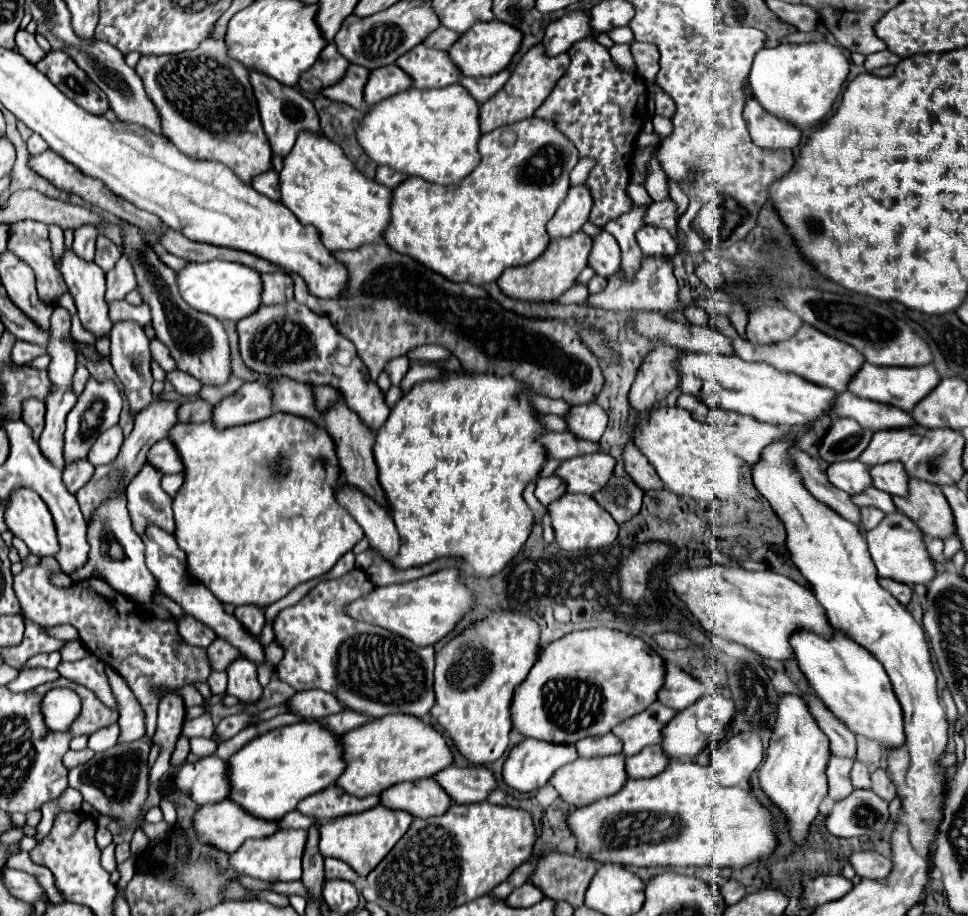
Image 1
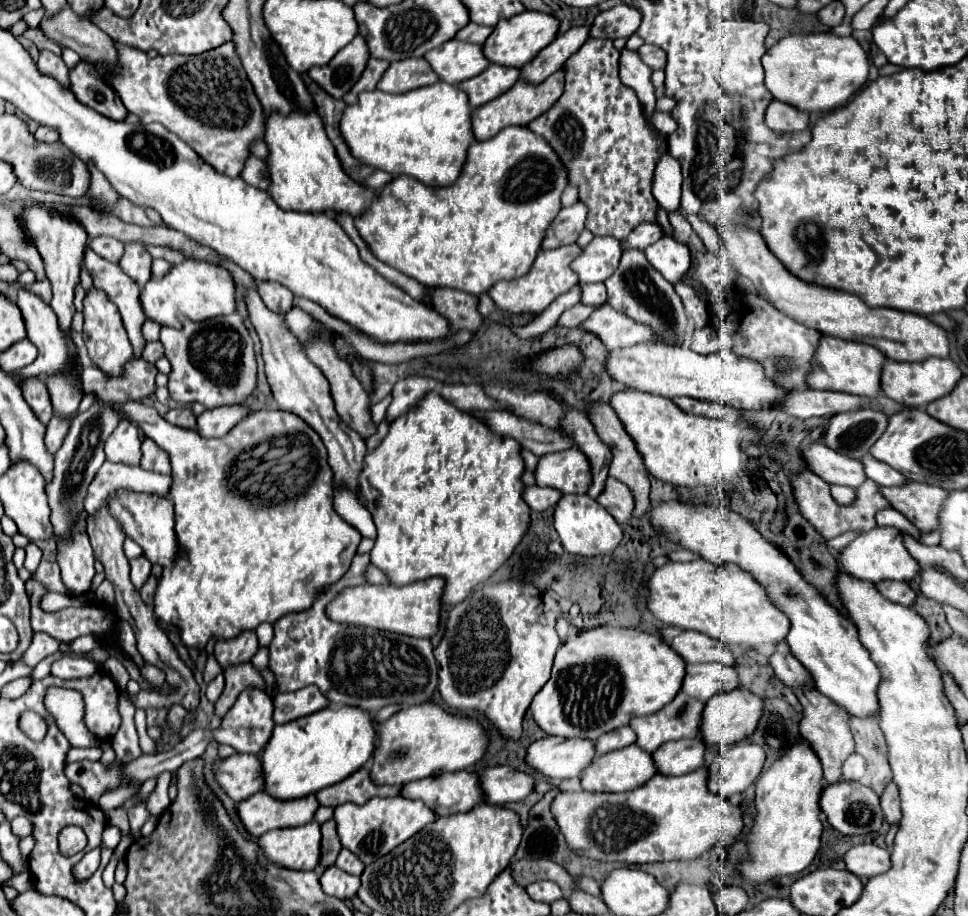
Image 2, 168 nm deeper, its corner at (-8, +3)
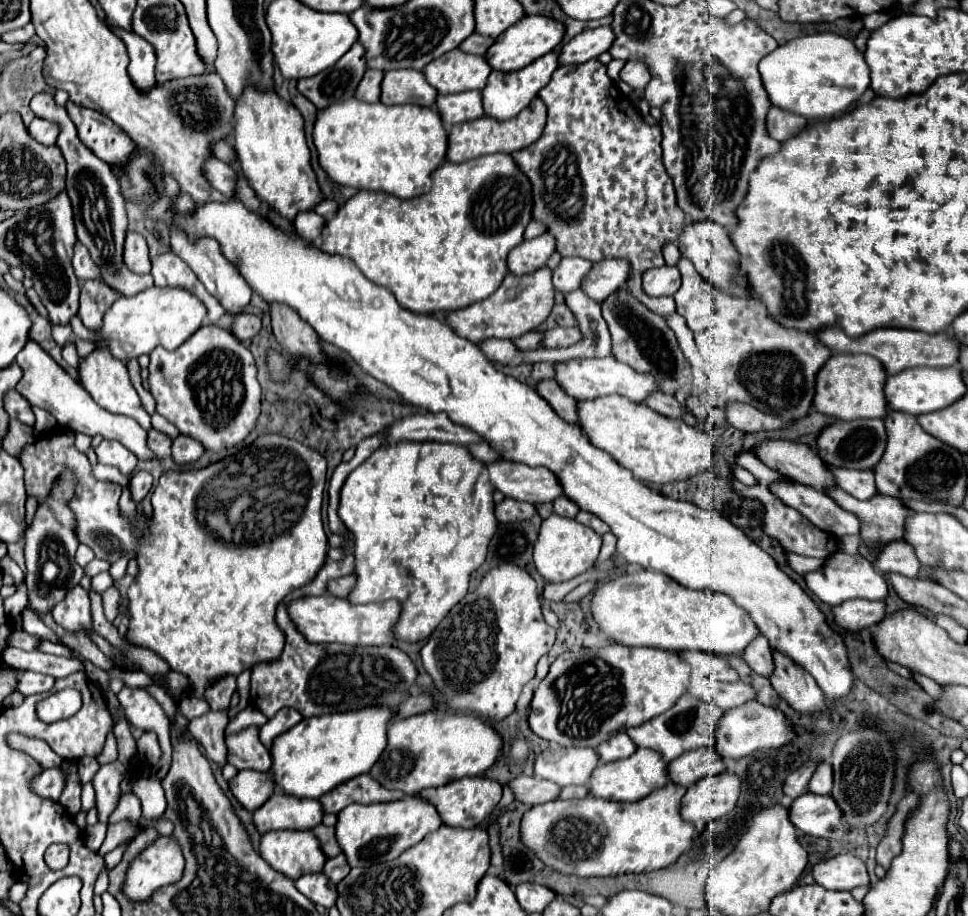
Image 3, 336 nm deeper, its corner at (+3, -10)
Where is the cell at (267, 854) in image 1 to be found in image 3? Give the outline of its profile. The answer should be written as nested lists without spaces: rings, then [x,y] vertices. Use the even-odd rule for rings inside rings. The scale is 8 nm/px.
[[[271,831],[261,839],[261,857],[289,879],[323,869],[327,857],[313,831]]]

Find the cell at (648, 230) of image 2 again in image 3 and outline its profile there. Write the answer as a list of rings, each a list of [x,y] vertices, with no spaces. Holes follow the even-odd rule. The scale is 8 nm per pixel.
[[[623,259],[599,261],[585,275],[585,281],[581,283],[581,291],[589,299],[601,303],[605,297],[609,297],[609,293],[617,291],[621,283],[627,281],[627,273],[629,273],[629,265]]]

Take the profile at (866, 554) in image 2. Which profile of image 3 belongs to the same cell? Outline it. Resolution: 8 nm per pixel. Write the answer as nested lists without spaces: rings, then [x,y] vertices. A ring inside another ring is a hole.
[[[833,553],[833,557],[827,557],[821,565],[821,569],[811,571],[805,575],[805,583],[817,599],[821,599],[827,605],[839,605],[847,599],[869,599],[869,601],[883,601],[887,597],[887,581],[881,573],[877,573],[861,555],[845,555],[845,553]]]

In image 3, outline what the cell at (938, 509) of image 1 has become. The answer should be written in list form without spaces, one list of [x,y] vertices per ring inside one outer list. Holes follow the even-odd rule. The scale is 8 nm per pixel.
[[[829,487],[825,493],[841,509],[851,511],[861,521],[859,535],[871,551],[877,551],[881,545],[903,537],[903,523],[909,509],[899,499],[877,493],[871,499],[859,501],[837,487]]]

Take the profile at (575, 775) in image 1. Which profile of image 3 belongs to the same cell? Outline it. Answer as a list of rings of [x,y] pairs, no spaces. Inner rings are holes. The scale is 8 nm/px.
[[[637,749],[633,755],[629,755],[621,761],[599,765],[591,775],[591,795],[601,797],[601,799],[609,799],[609,801],[643,799],[649,793],[671,783],[669,775],[667,775],[667,765],[669,763],[661,757],[661,753],[651,751],[651,749]]]

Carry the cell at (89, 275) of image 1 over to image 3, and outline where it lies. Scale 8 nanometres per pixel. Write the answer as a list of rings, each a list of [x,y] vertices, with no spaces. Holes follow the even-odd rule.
[[[97,349],[97,351],[89,353],[85,359],[81,359],[81,363],[79,363],[79,379],[81,379],[81,385],[85,385],[87,393],[93,397],[93,401],[97,401],[97,405],[101,405],[109,413],[133,417],[143,429],[147,429],[147,431],[151,429],[151,415],[143,409],[143,405],[139,401],[139,395],[131,385],[127,365],[117,361],[109,351]]]

